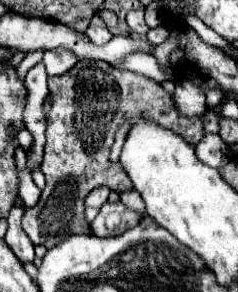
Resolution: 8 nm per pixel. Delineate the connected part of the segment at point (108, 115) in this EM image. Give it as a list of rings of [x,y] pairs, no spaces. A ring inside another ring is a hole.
[[[78,61],[68,73],[50,77],[50,113],[42,161],[46,187],[40,201],[26,209],[22,217],[22,229],[34,245],[52,247],[68,233],[90,233],[88,223],[84,221],[84,199],[92,189],[102,185],[116,193],[134,189],[122,163],[110,161],[110,149],[116,131],[124,123],[134,127],[140,119],[170,129],[190,145],[196,145],[204,133],[202,117],[186,119],[178,115],[172,97],[164,93],[156,81],[144,75],[114,69],[104,61]]]

